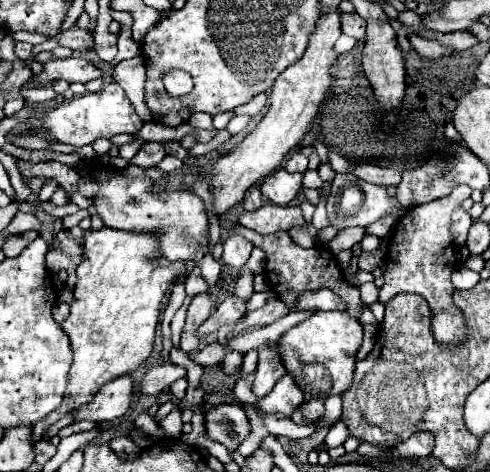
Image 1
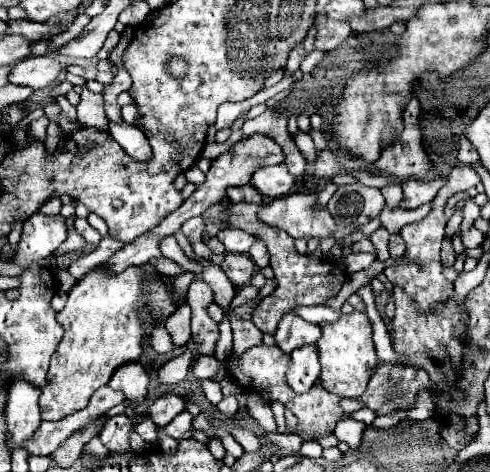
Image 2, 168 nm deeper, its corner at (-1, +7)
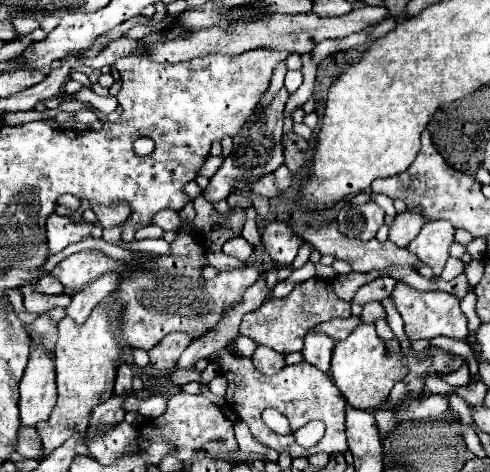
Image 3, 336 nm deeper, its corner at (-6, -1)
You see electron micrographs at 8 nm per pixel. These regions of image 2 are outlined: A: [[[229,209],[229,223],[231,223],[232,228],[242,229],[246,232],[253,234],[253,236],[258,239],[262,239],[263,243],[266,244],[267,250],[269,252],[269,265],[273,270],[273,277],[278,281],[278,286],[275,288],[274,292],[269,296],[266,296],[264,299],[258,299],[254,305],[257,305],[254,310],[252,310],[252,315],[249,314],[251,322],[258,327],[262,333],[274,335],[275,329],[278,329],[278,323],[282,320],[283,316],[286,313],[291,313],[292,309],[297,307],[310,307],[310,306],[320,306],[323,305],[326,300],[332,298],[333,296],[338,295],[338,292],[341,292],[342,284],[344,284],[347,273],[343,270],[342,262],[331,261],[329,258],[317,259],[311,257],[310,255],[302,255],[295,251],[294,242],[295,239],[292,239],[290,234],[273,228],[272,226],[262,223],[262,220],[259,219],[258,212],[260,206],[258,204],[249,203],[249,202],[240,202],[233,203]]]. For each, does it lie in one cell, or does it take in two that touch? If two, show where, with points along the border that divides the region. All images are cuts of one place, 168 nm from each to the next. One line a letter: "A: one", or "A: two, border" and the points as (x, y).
A: one

